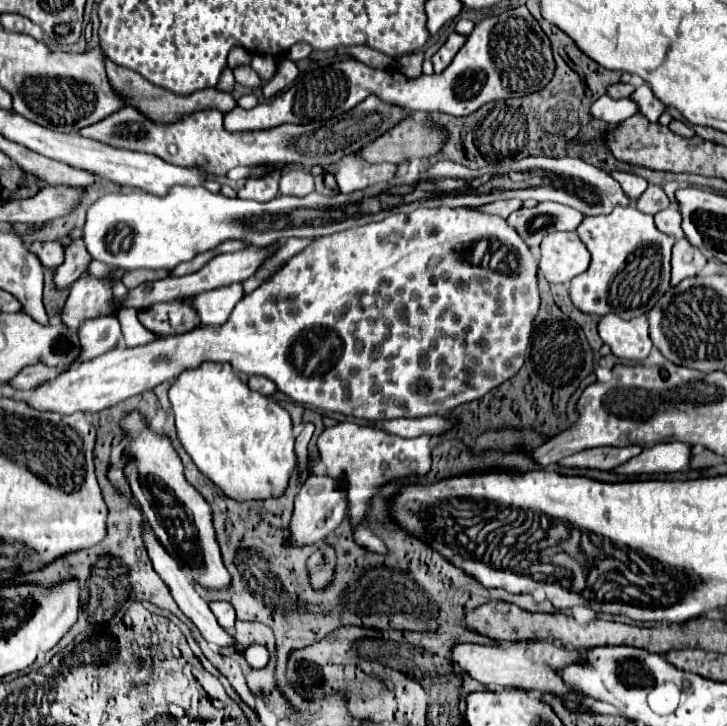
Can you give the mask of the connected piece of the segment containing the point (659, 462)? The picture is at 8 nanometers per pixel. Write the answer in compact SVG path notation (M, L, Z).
M670 442L662 446L644 448L630 462L612 468L612 474L620 476L638 476L638 474L670 474L684 470L690 462L690 446L682 446L682 442Z

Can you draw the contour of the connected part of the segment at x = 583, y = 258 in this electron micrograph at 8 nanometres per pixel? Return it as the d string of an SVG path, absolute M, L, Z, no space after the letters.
M576 232L548 234L540 248L540 272L550 284L566 284L590 266L590 252Z

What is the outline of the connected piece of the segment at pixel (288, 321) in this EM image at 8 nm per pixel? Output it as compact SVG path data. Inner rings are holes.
M418 208L410 214L392 214L380 222L370 222L364 226L352 226L342 232L334 232L330 236L314 238L310 246L306 246L302 252L292 256L282 270L274 272L266 282L262 282L254 292L246 294L230 314L230 318L220 324L220 326L198 326L186 334L174 336L174 338L162 338L148 342L144 346L134 346L134 348L122 348L116 346L114 350L90 360L72 366L68 372L58 376L54 382L48 382L46 386L40 386L38 390L32 390L28 396L28 404L36 406L38 410L54 410L60 414L74 414L74 412L100 412L104 408L112 408L118 402L142 394L146 390L154 390L162 382L172 382L182 374L184 370L194 370L202 362L228 362L234 372L244 372L248 376L258 374L266 376L276 384L276 388L290 396L298 404L306 404L312 408L320 410L330 410L330 412L340 412L344 416L354 416L354 418L364 418L364 420L390 420L390 418L420 418L420 416L442 416L448 414L452 408L472 402L476 398L482 398L486 392L492 388L500 386L502 382L510 380L516 376L516 372L522 368L530 340L532 340L532 330L534 330L534 318L540 308L540 294L538 294L538 260L532 256L530 248L524 244L516 228L512 228L504 218L494 216L494 214L484 214L476 208ZM480 240L498 240L500 244L508 244L516 250L518 258L518 268L510 274L502 274L496 270L490 270L486 262L472 262L474 246Z

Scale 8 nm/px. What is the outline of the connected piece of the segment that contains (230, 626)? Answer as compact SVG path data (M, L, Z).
M210 602L210 610L214 612L218 624L226 630L226 632L234 632L234 620L236 620L236 614L234 614L234 608L228 604L228 602Z

